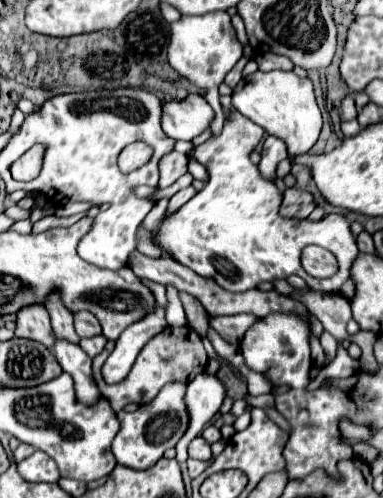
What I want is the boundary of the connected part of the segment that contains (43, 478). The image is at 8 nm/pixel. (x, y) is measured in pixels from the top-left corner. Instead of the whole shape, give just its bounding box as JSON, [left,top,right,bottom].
[19,450,59,482]

